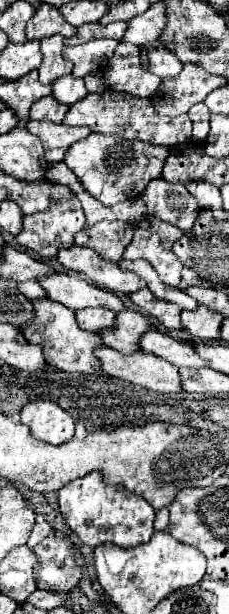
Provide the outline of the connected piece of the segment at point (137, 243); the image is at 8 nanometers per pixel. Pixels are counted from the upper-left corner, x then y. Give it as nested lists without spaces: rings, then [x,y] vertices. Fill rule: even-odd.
[[[145,217],[135,225],[133,241],[125,249],[125,259],[147,259],[159,273],[165,285],[179,285],[183,263],[173,253],[173,243],[183,237],[183,231],[157,217]]]

